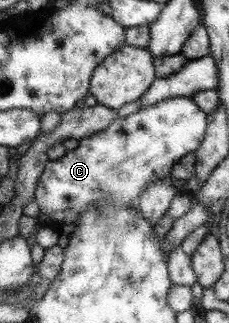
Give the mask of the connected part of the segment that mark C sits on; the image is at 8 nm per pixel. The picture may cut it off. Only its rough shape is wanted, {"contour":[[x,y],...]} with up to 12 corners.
{"contour":[[190,98],[118,117],[46,160],[34,188],[58,232],[102,198],[133,206],[204,141]]}

